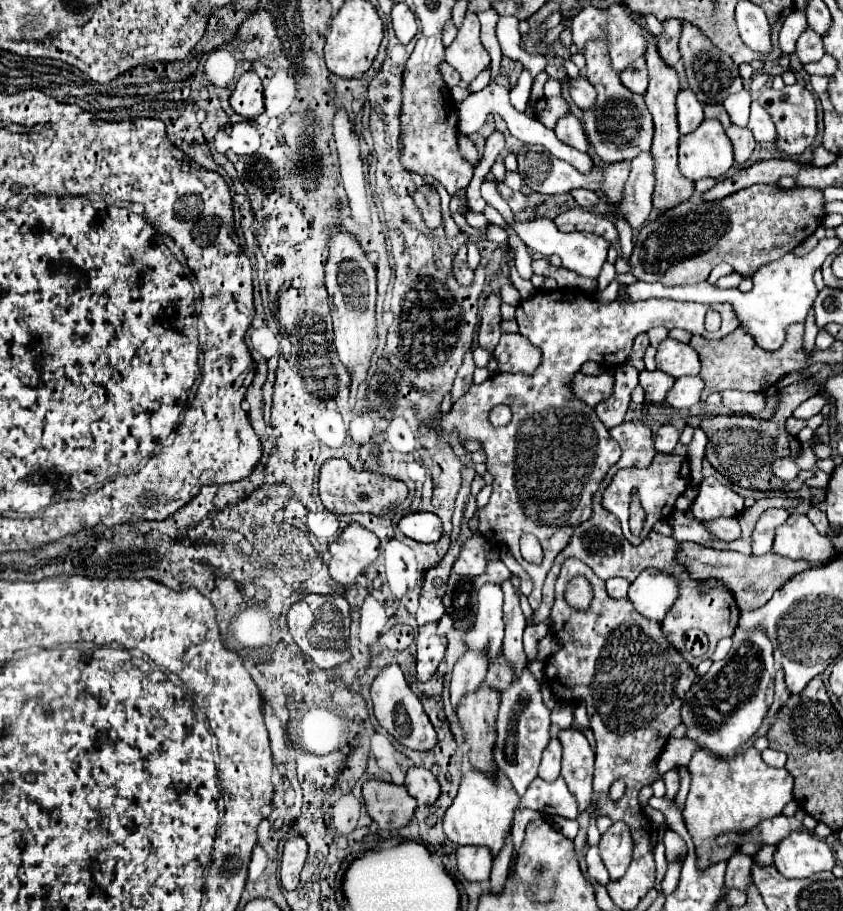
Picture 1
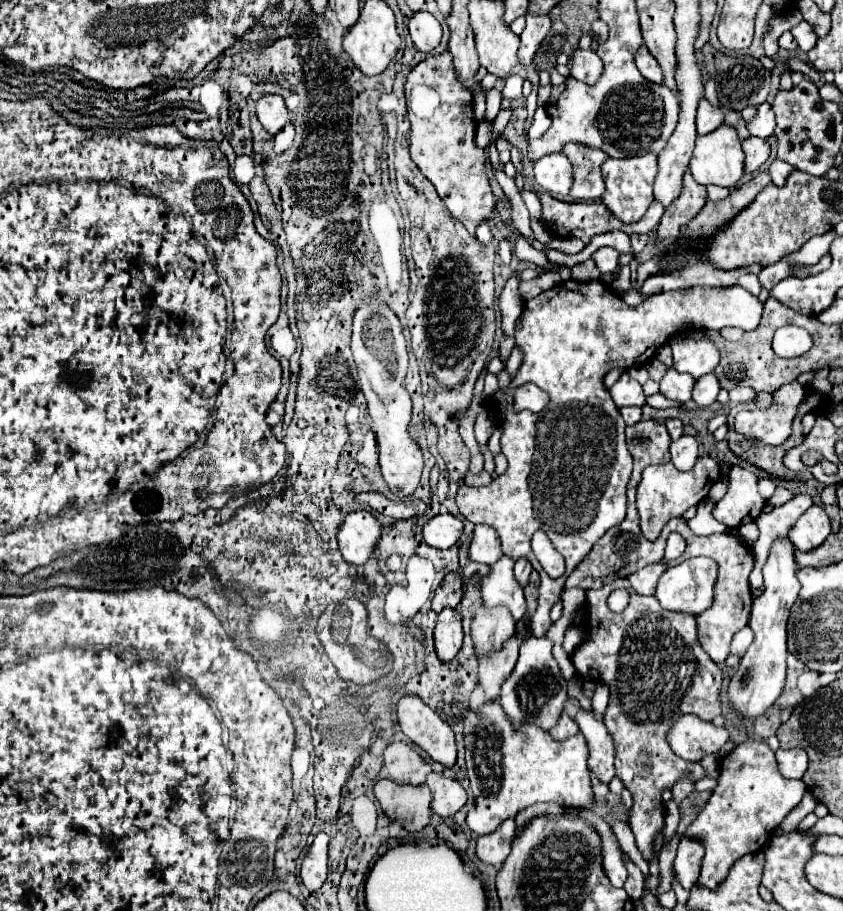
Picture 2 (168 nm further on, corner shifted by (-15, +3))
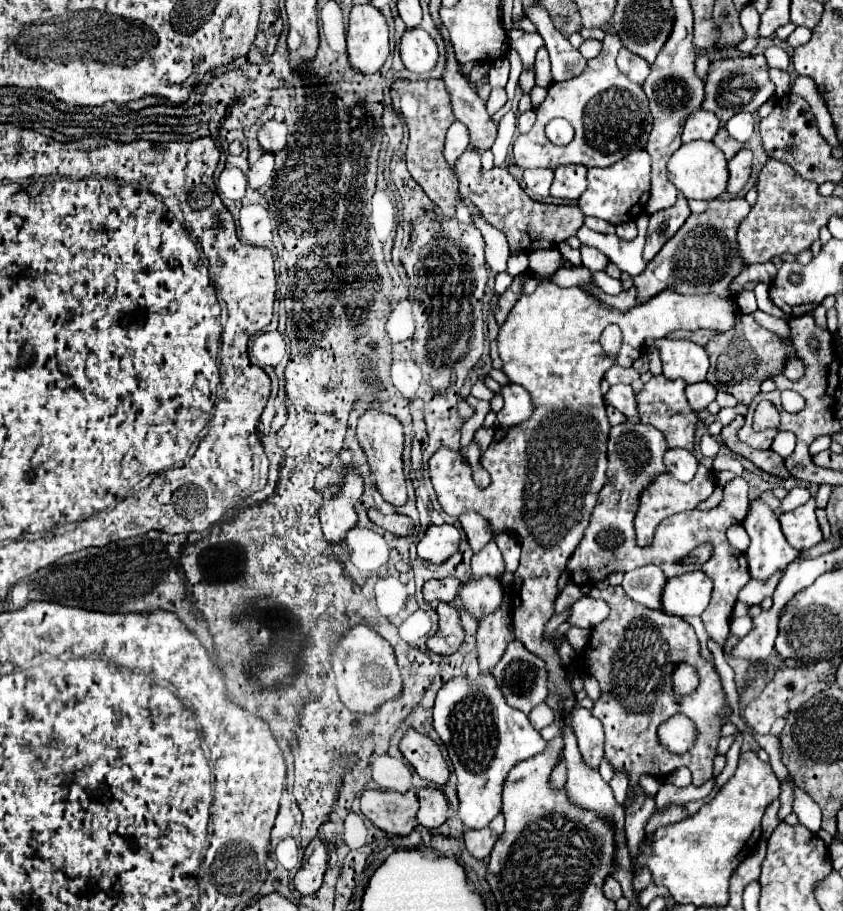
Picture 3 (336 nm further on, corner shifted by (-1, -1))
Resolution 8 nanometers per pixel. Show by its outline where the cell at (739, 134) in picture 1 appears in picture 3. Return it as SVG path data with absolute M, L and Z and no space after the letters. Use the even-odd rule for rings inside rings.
M742 148L730 162L728 162L728 170L730 170L730 180L728 180L728 192L730 194L738 194L744 184L750 178L750 166L752 166L752 152L748 148Z

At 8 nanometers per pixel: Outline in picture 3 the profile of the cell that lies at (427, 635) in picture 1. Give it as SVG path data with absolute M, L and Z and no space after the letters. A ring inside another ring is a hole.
M442 602L438 604L436 614L438 614L438 632L428 638L426 646L430 652L440 654L440 656L454 654L464 640L464 630L458 620L458 610Z

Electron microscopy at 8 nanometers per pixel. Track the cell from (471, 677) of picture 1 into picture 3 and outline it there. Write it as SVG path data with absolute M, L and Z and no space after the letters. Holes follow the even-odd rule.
M486 576L480 580L468 580L460 588L460 596L464 602L464 610L476 620L482 620L482 616L488 616L502 604L504 592L498 580Z

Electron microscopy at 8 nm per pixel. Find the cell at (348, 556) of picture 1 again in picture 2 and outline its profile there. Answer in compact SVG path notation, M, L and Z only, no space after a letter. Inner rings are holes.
M358 510L346 514L336 534L344 560L356 566L366 564L372 554L372 544L378 544L380 540L380 532L380 522L370 512Z

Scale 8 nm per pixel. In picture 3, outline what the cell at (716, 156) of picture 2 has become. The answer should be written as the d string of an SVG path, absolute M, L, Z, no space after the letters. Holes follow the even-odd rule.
M694 140L682 144L668 160L668 178L686 198L714 200L726 190L728 184L728 166L726 166L724 152L716 148L714 142L706 142L706 140L698 140L698 142Z

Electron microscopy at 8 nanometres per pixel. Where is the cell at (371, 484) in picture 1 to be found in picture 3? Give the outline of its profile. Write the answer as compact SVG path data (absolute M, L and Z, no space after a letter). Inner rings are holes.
M376 508L368 510L368 518L376 526L380 526L380 528L384 528L384 530L396 534L396 536L408 536L412 532L412 526L414 526L412 518L408 518L408 516L402 516L402 514L396 514L396 512L394 514L382 514Z

